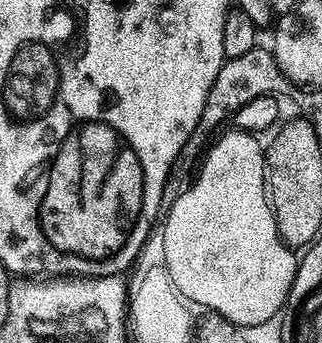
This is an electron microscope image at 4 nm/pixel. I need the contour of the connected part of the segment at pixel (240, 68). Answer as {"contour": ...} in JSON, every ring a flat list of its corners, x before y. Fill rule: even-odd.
{"contour":[[256,47,244,55,236,55,223,60,220,67,220,75,216,75,216,83,212,83,212,91,208,91,208,99,204,103,204,111,200,115,200,123,196,123,196,131,184,143,180,155,174,161,174,165,166,174,166,186,160,194,161,200,166,203,173,203,175,199,185,192,192,184,192,178,200,165,200,158,204,153,202,140,213,131,217,125,222,125,225,121,229,122,245,104,257,96,268,96,277,94,278,88,284,85,283,78,278,71,278,64,273,52,269,48,262,49]]}

